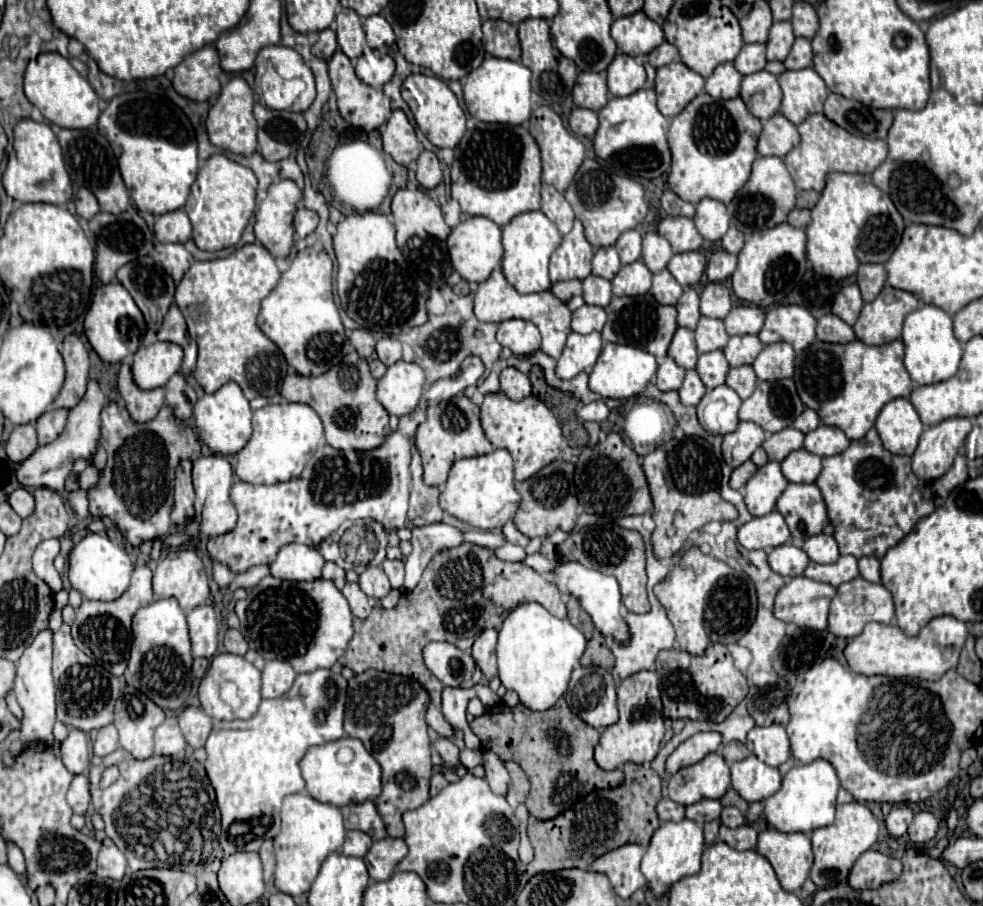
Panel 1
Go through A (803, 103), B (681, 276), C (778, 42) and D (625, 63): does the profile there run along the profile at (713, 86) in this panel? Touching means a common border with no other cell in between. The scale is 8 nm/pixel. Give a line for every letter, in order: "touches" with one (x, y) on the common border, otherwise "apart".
A: apart
B: apart
C: apart
D: apart

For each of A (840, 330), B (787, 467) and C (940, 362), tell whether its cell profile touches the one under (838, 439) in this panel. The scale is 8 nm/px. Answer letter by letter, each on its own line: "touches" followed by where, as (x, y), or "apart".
A: apart
B: touches (812, 453)
C: apart

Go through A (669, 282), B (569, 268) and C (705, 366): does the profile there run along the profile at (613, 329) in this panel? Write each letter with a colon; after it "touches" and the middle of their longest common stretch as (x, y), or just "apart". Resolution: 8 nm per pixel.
A: touches (658, 302)
B: apart
C: apart

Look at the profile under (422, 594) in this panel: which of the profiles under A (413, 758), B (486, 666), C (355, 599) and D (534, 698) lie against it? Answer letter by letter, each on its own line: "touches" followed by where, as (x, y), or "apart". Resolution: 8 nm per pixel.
A: touches (412, 679)
B: touches (481, 633)
C: touches (367, 615)
D: touches (532, 602)

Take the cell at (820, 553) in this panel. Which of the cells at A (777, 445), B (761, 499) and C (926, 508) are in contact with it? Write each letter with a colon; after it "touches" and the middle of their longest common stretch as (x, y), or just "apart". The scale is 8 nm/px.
A: apart
B: apart
C: touches (837, 544)

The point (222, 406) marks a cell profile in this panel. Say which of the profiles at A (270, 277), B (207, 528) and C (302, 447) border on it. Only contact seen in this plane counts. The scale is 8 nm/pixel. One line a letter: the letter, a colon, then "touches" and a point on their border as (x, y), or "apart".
A: touches (226, 383)
B: touches (221, 454)
C: touches (244, 445)

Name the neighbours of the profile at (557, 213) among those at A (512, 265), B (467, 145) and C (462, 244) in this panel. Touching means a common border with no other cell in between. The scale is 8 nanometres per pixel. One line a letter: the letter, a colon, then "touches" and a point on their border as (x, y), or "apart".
A: touches (551, 221)
B: touches (540, 197)
C: apart

